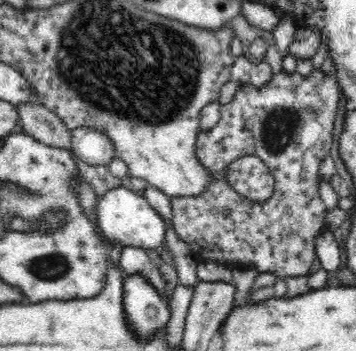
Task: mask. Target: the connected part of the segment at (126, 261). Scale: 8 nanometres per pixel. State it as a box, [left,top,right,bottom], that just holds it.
[119,247,164,294]

